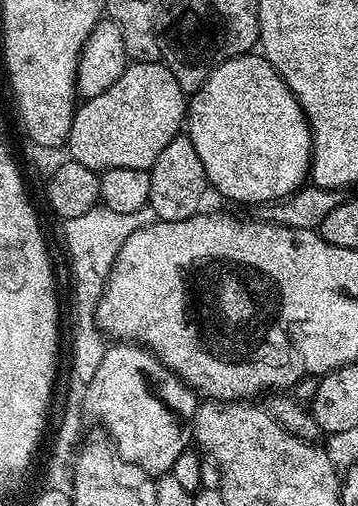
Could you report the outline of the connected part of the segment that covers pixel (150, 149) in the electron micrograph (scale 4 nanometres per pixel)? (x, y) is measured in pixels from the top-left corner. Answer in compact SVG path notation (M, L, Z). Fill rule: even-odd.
M131 62L117 84L109 84L101 96L86 99L76 109L65 143L69 158L96 172L113 168L150 170L161 148L185 126L188 99L181 84L158 62Z

